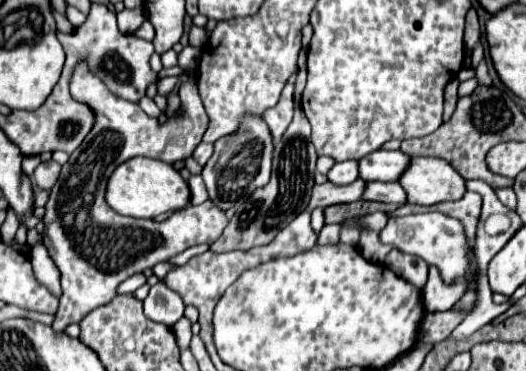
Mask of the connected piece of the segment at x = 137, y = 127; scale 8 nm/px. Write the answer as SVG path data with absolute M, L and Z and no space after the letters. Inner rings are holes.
M79 60L73 70L71 96L91 108L95 122L87 138L61 168L59 180L51 188L45 204L45 236L51 242L45 246L61 274L63 288L53 322L55 330L65 330L65 326L79 322L91 310L111 302L117 294L117 286L129 276L143 272L145 268L153 268L157 262L167 262L171 256L195 244L215 242L229 222L225 212L213 202L203 202L203 206L185 206L163 222L119 216L117 212L111 212L105 202L107 176L111 176L111 172L125 160L149 156L175 164L193 156L193 150L199 146L207 130L207 114L195 80L181 84L181 106L165 120L165 124L161 124L159 118L147 116L139 104L111 94L83 60Z

